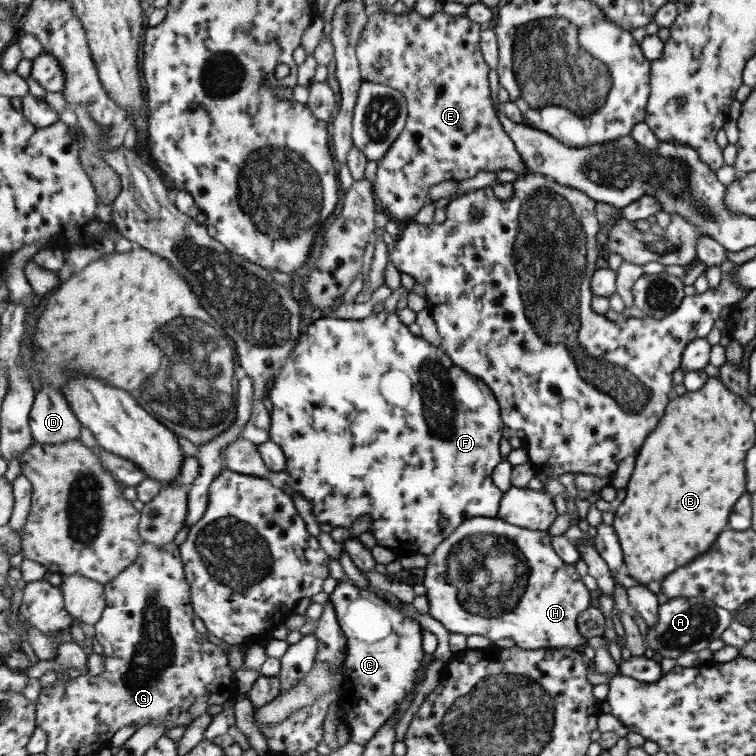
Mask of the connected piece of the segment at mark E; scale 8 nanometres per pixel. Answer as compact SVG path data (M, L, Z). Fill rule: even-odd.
M415 8L394 14L390 10L370 13L368 26L357 47L362 78L369 82L386 84L400 90L408 100L408 121L386 155L377 163L374 190L379 207L392 220L401 222L417 214L431 201L432 186L445 181L469 180L481 170L499 173L514 170L518 180L532 170L526 168L516 143L499 122L497 110L491 100L489 86L490 66L481 48L481 33L485 26L466 14L452 16L437 12L426 17Z

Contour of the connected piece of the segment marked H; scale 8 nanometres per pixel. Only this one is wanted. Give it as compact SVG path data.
M497 516L495 518L477 517L462 522L439 546L436 551L429 555L429 566L427 566L427 578L425 578L425 586L427 586L427 598L431 604L431 616L443 623L451 633L457 634L481 634L492 642L511 638L515 644L525 650L539 650L547 648L577 648L577 646L586 645L588 638L581 634L578 619L580 614L589 609L595 603L596 593L592 592L583 584L581 576L577 574L574 564L565 562L564 559L557 554L556 547L552 545L552 536L548 531L529 530L522 526L515 526L513 523Z

